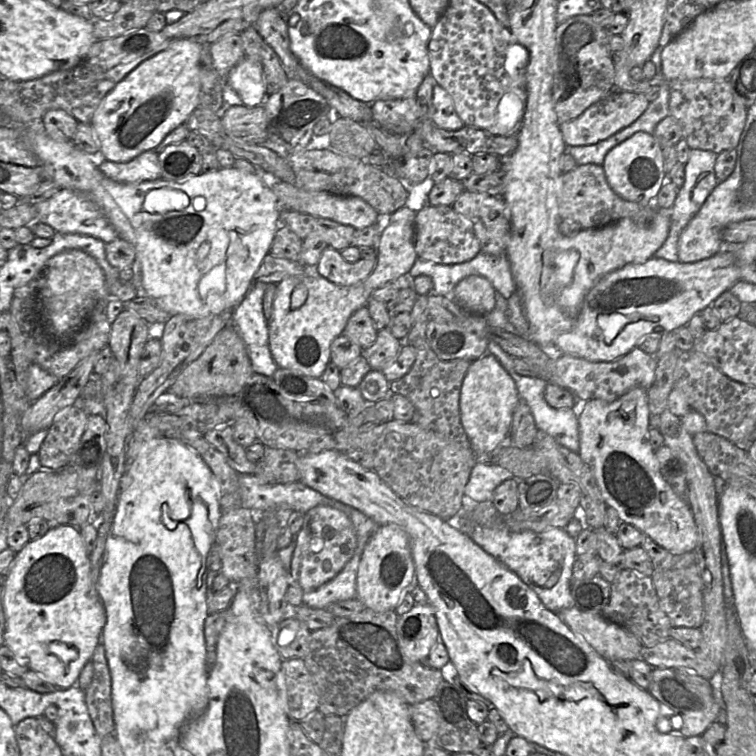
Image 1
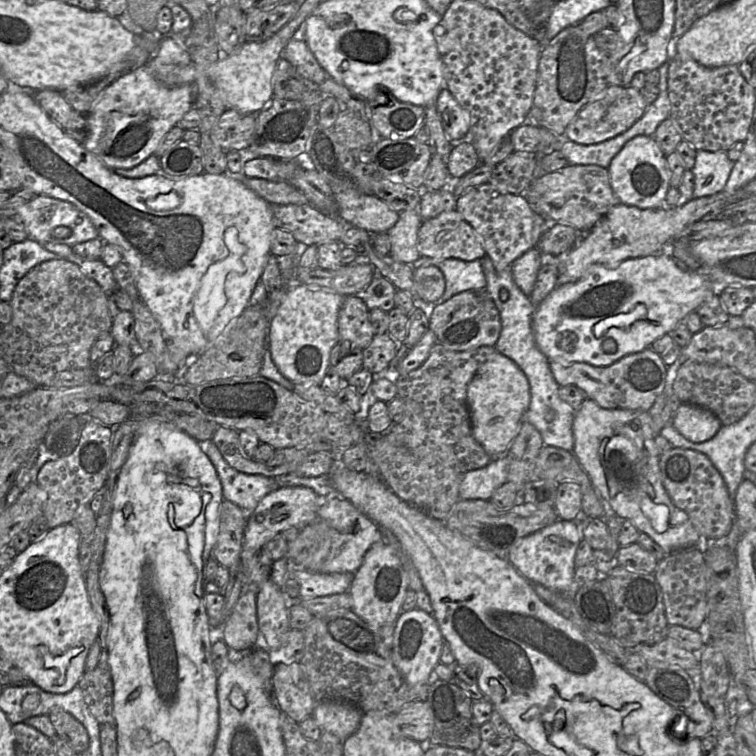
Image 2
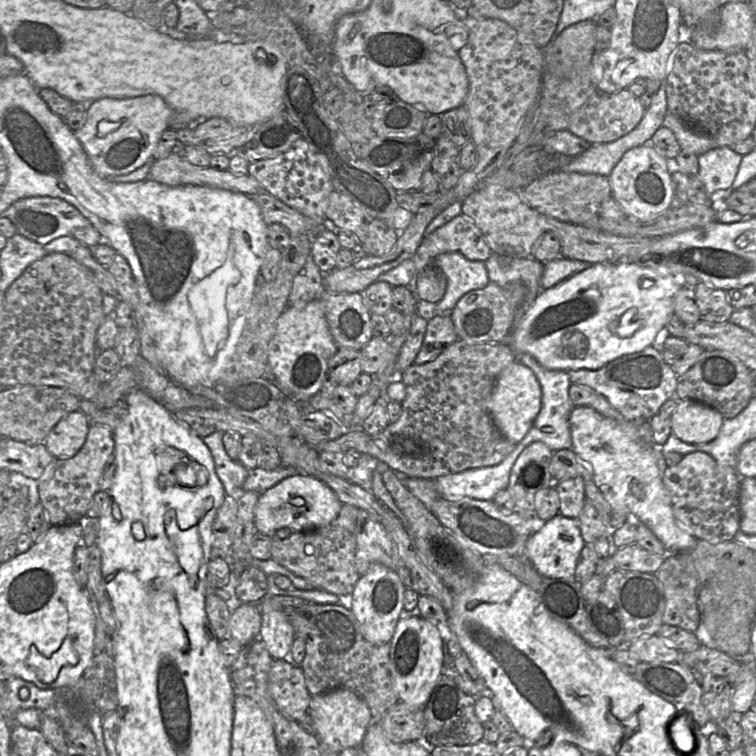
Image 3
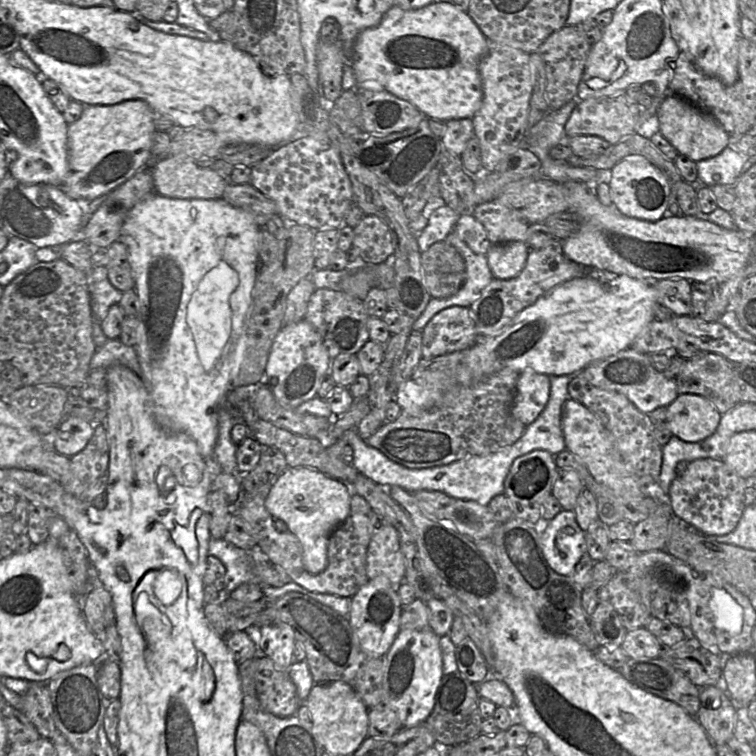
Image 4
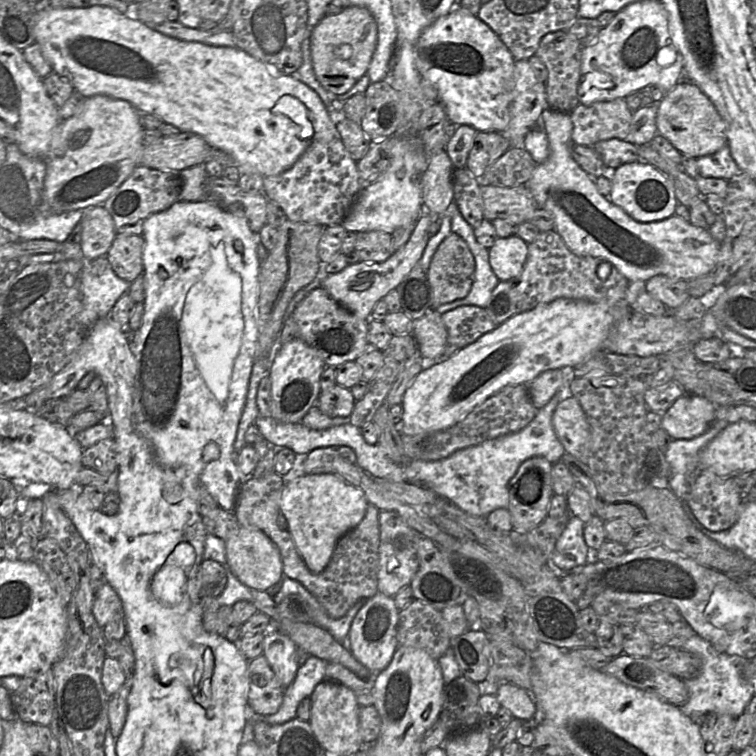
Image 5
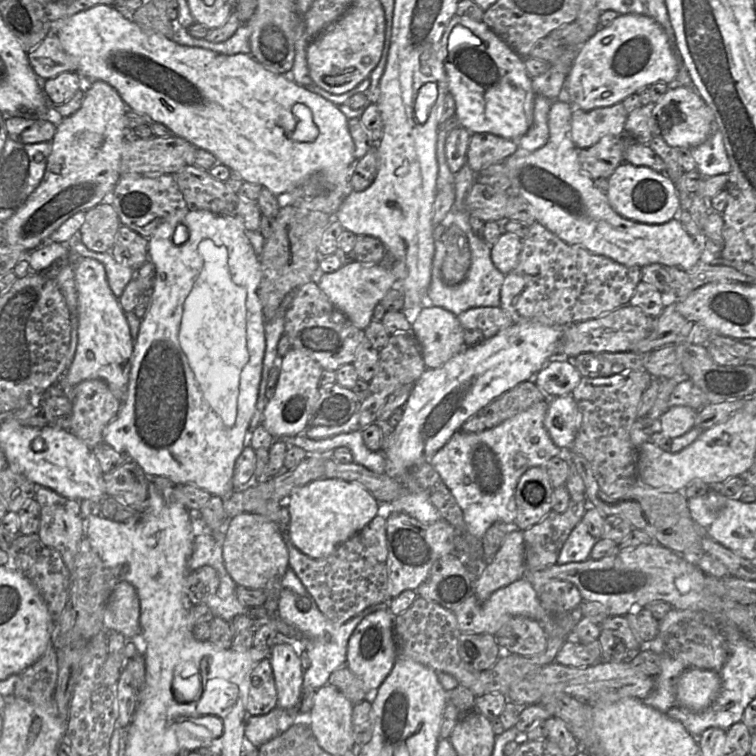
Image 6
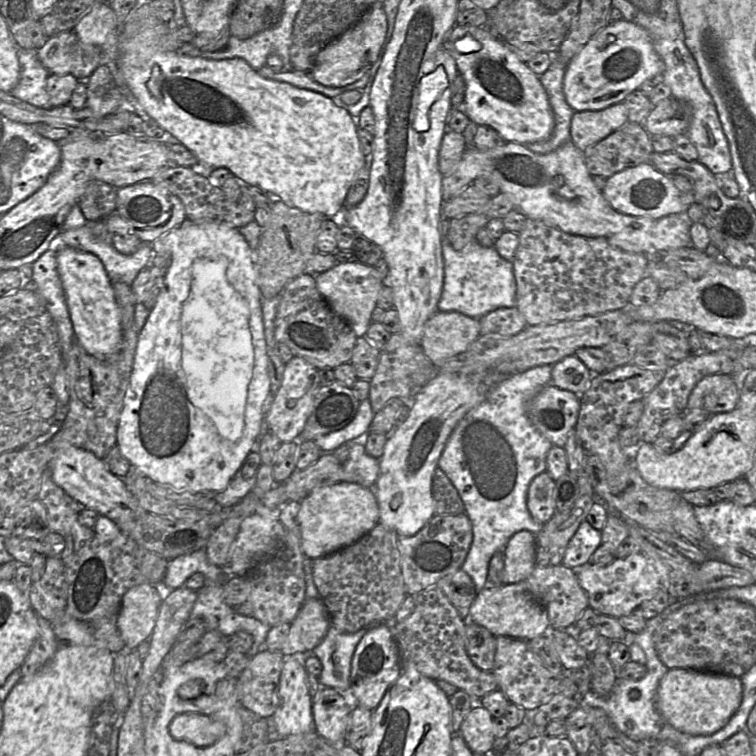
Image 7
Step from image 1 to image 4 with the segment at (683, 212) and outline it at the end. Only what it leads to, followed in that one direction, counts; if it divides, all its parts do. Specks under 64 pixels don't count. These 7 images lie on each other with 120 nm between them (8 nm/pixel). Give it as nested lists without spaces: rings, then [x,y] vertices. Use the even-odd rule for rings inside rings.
[[[732,145],[718,155],[697,162],[698,180],[707,187],[722,184],[735,185],[743,173],[746,158]]]

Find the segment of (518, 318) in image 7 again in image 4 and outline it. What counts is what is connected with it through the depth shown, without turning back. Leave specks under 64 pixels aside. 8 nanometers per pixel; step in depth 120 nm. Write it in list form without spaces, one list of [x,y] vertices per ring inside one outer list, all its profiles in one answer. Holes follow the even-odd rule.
[[[448,307],[434,315],[422,330],[422,358],[467,349],[478,338],[469,307]]]

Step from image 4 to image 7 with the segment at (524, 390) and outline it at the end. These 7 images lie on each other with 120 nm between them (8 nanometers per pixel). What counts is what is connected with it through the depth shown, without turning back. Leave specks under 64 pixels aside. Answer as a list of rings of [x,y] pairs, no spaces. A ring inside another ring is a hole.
[[[569,355],[552,366],[551,383],[576,395],[584,393],[590,384],[592,372],[575,355]]]

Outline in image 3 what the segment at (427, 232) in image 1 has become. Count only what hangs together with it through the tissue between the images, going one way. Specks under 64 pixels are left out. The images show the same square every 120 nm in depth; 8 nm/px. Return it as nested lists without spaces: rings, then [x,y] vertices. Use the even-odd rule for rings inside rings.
[[[462,213],[423,238],[413,258],[416,276],[435,257],[447,252],[458,252],[468,260],[483,262],[493,254],[481,230]]]

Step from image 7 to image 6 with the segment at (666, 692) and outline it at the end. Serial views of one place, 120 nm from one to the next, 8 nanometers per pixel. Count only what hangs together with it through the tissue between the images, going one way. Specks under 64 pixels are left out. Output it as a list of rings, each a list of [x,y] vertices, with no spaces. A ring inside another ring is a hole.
[[[689,667],[676,681],[677,700],[694,711],[707,709],[721,688],[719,673],[712,670]]]

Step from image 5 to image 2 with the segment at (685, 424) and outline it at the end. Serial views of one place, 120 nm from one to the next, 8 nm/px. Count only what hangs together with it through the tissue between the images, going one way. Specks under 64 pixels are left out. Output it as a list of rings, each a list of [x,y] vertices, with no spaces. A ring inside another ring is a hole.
[[[682,403],[675,411],[671,424],[686,439],[694,443],[705,442],[720,430],[720,420],[708,409]]]

